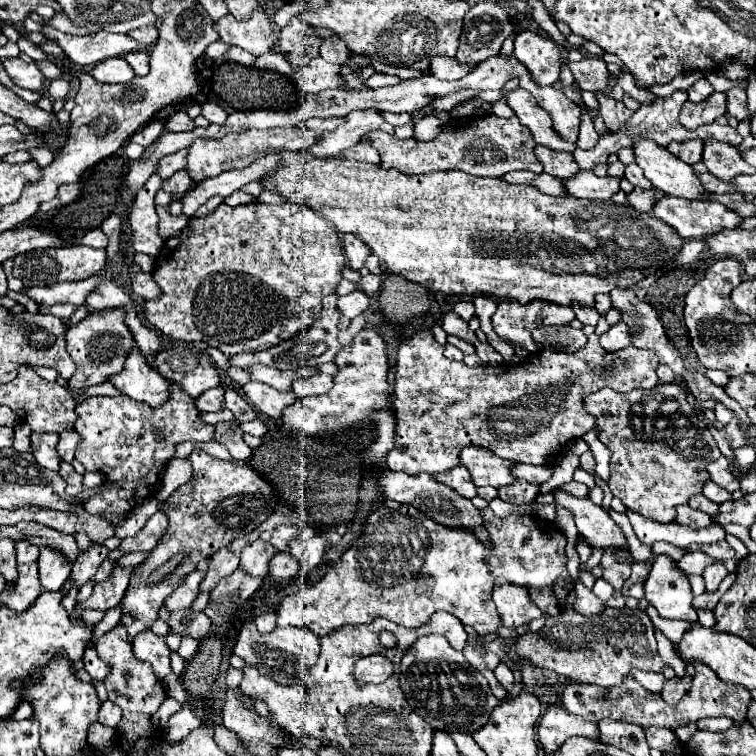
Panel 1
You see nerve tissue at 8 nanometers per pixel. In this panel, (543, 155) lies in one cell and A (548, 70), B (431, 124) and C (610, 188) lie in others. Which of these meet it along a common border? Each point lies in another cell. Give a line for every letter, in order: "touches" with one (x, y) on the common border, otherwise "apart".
A: apart
B: apart
C: touches (570, 175)

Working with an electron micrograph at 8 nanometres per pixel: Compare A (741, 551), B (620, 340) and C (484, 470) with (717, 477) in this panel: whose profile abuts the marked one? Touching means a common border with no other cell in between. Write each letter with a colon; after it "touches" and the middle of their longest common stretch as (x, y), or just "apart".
A: apart
B: apart
C: apart

